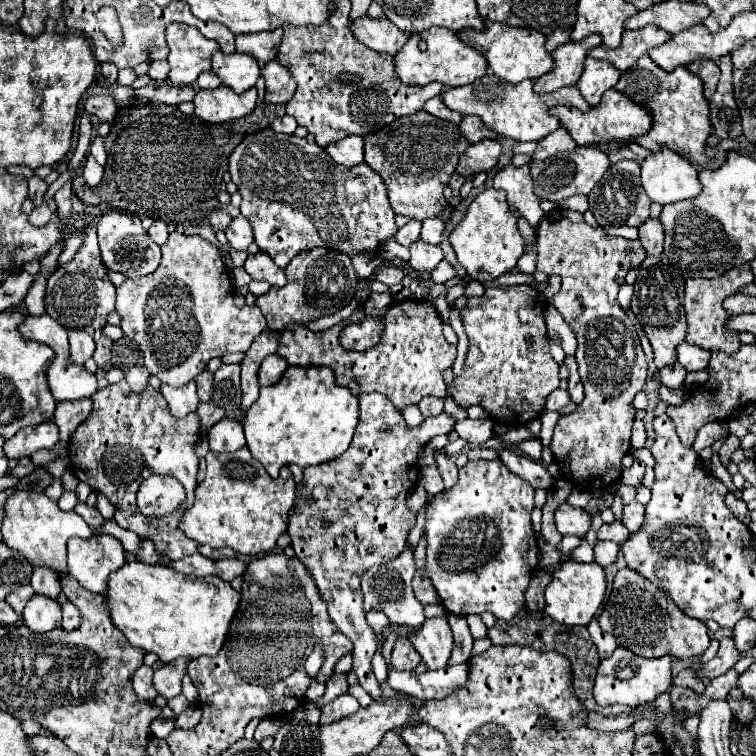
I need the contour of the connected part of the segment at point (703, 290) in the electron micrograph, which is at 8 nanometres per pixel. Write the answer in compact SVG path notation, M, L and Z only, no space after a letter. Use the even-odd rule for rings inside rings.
M743 264L739 268L733 268L731 272L725 272L723 276L717 276L713 280L703 280L703 278L689 278L685 282L685 310L687 310L687 342L701 346L705 350L721 350L727 354L733 354L739 350L739 332L727 330L725 324L729 320L729 314L723 308L723 300L727 296L737 294L741 288L747 284L753 284L753 272L749 264Z

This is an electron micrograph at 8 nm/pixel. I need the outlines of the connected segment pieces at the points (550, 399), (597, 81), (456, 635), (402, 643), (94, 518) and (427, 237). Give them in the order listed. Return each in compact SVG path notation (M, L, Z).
M557 388L557 390L553 390L553 392L547 396L545 410L561 410L561 408L563 408L563 406L565 406L569 400L571 400L569 392L567 392L567 390Z
M587 58L585 70L577 82L577 88L591 106L597 106L603 92L613 88L615 80L619 80L619 76L621 76L621 72L613 64L607 64L603 60L599 62L595 58Z
M449 616L449 625L453 633L454 646L447 666L465 664L469 660L471 648L473 648L473 636L469 632L469 626L463 616Z
M399 638L393 648L391 664L395 670L415 670L421 662L421 656L411 648L411 642L407 638Z
M79 502L79 504L75 506L75 512L77 512L91 528L99 528L99 526L103 524L103 516L99 514L99 510L97 510L95 506L87 506L87 504Z
M425 220L423 226L421 226L421 234L419 238L427 244L439 244L443 240L443 234L445 234L445 228L447 228L447 222L445 220Z

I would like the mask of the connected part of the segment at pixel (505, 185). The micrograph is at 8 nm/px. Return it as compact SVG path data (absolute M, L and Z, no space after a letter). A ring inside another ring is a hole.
M507 164L493 178L493 188L501 188L507 194L507 202L515 206L521 216L529 220L533 228L539 226L543 218L543 210L539 206L539 198L533 194L533 180L529 174L529 164L513 166Z

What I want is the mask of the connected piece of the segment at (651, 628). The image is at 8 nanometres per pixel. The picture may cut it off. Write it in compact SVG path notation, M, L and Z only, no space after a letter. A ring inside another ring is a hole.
M623 568L615 574L613 590L599 616L599 624L605 632L611 632L617 638L619 646L643 658L661 658L669 654L685 660L701 656L711 642L707 628L701 620L687 616L671 602L671 598L667 602L667 594L661 588L657 588L645 576L631 568Z

